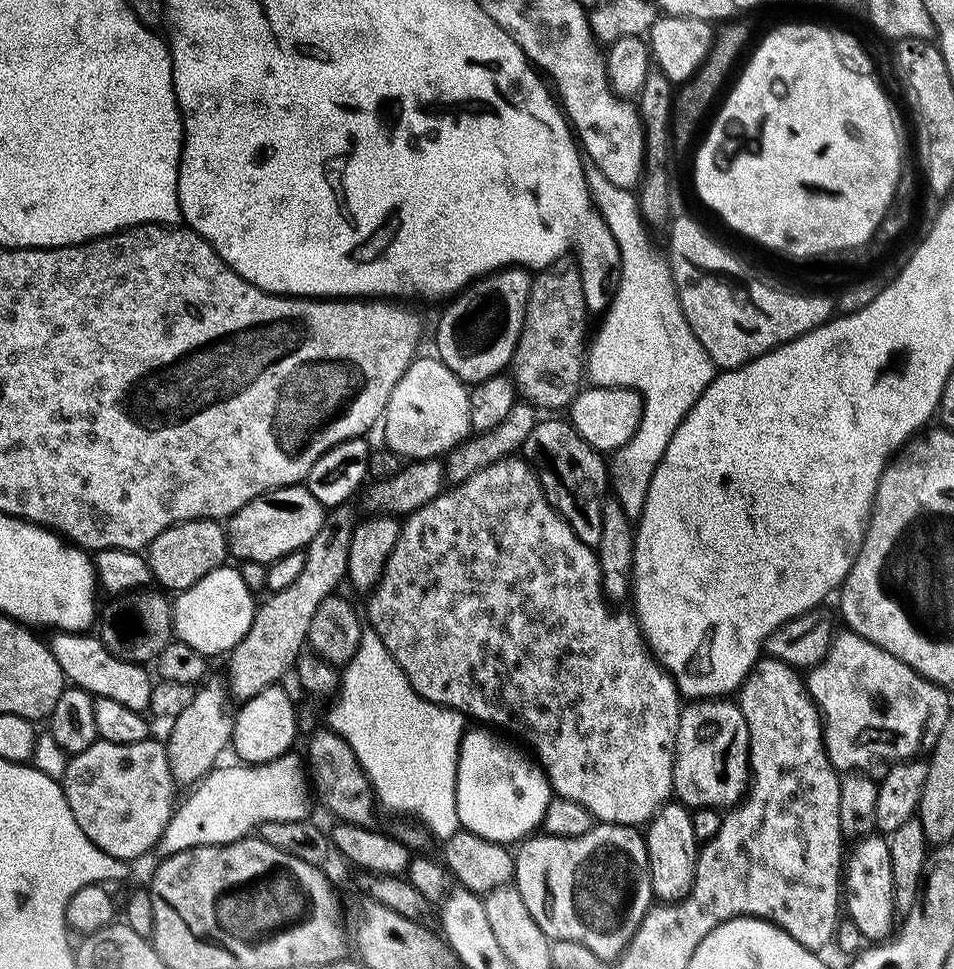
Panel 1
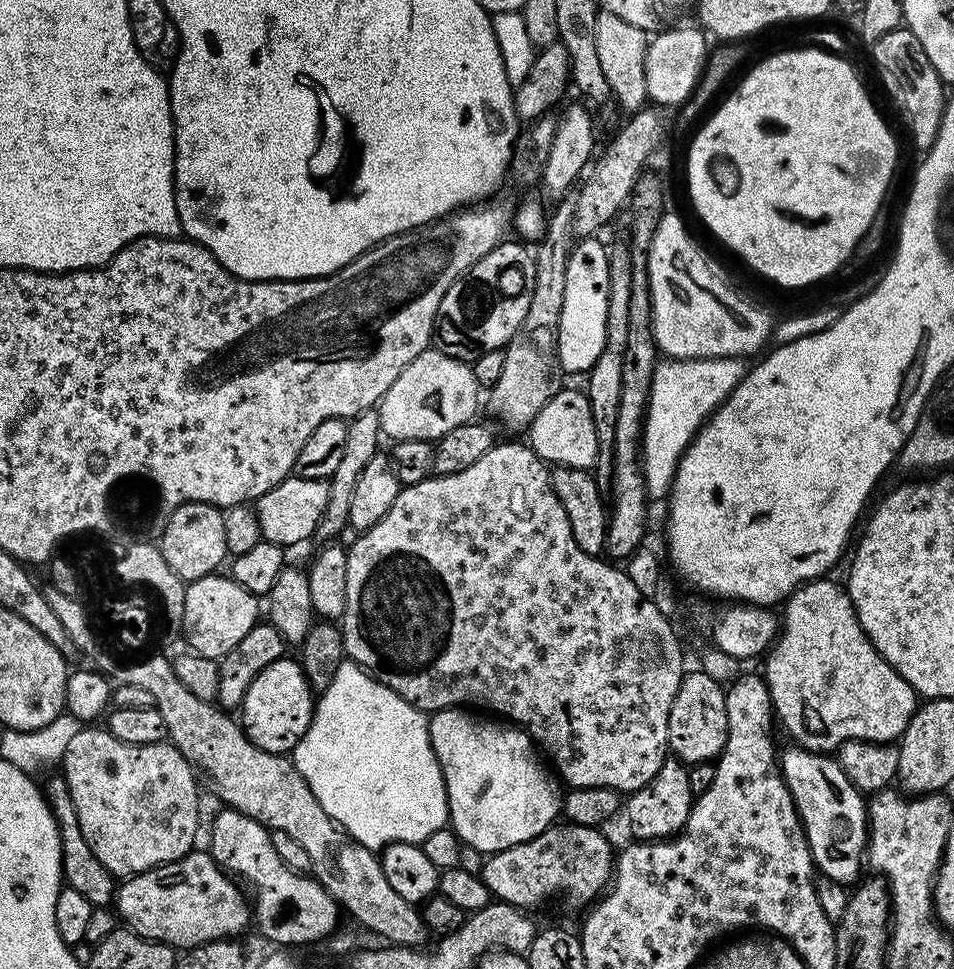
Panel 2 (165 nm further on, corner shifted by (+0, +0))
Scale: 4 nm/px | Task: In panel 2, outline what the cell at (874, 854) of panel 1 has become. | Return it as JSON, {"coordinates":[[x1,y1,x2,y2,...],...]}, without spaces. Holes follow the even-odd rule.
{"coordinates":[[791,747,779,753,780,774,800,815,815,871,836,884,855,885,861,879,860,867,865,867,868,847,865,797,850,782,850,778,846,778,835,755]]}

